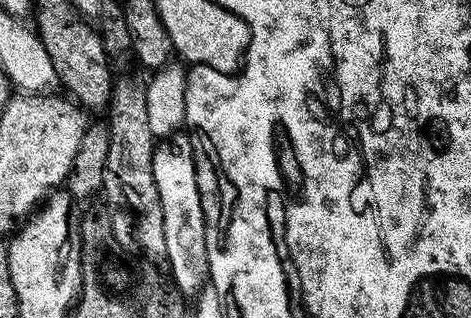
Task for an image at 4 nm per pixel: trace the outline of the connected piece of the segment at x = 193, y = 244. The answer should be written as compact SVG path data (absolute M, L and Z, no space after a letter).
M170 142L159 143L152 158L152 174L156 174L156 190L160 190L160 206L164 210L164 260L170 263L173 285L183 297L197 297L207 287L210 263L206 253L206 219L198 189L198 165L193 147L173 148Z

